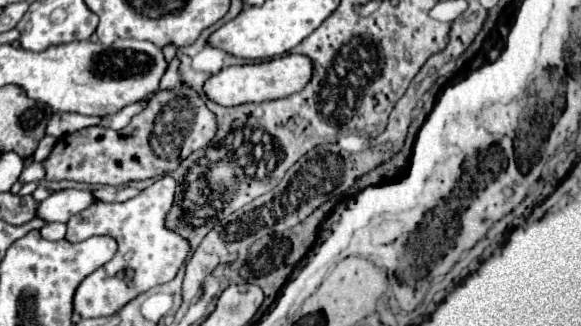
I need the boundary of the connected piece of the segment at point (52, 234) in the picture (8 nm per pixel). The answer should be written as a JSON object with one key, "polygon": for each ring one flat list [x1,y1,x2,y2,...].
{"polygon":[[48,223,40,229,42,237,48,239,48,241,58,241,58,239,64,239,66,235,66,223]]}

